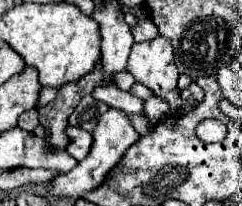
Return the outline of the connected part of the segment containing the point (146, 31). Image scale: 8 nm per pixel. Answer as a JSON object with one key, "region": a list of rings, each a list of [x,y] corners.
{"region":[[[139,18],[137,20],[137,26],[131,30],[133,32],[133,38],[135,42],[147,42],[147,40],[153,40],[155,36],[159,36],[159,30],[157,26],[149,20],[149,18]]]}

